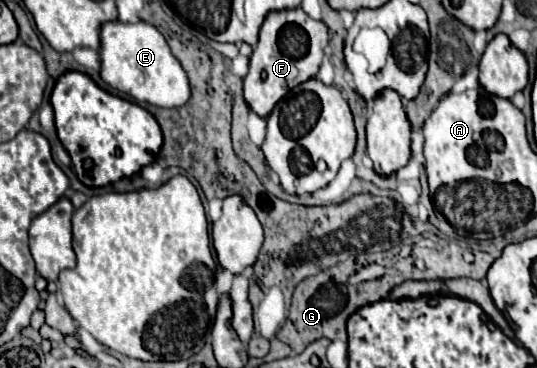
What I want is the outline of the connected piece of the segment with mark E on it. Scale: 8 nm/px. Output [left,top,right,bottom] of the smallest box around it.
[101,21,189,107]

